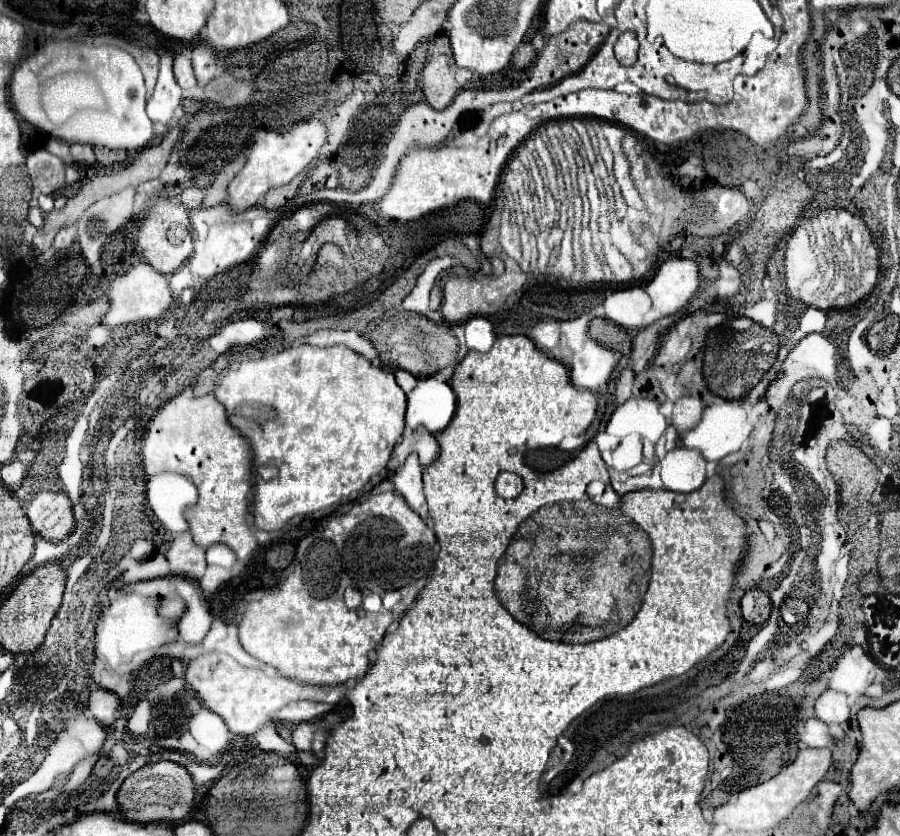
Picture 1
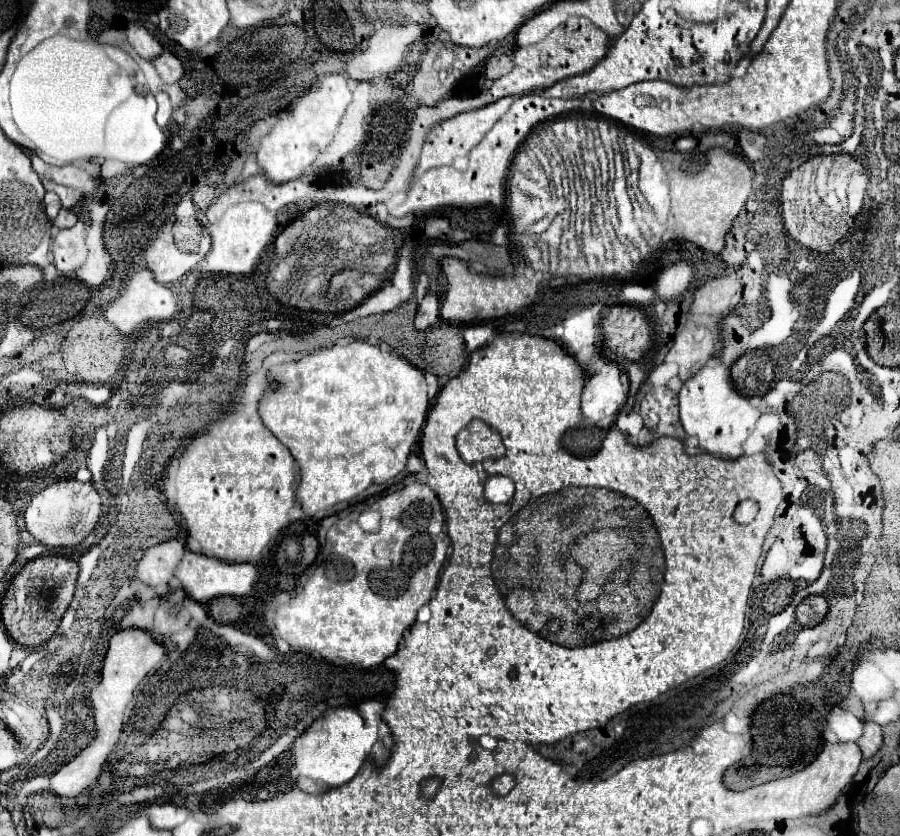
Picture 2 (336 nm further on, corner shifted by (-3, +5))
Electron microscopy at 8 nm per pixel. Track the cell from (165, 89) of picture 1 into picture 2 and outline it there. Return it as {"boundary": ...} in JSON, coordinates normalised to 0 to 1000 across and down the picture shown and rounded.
{"boundary":[[[176,110],[173,112],[173,122],[176,122],[176,134],[173,134],[173,146],[178,153],[182,153],[189,144],[189,136],[191,136],[191,124],[189,124],[189,117],[184,110]]]}

